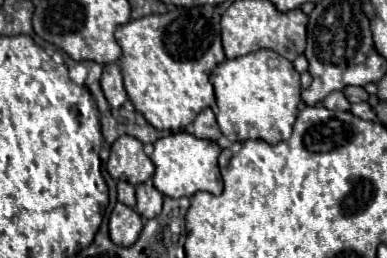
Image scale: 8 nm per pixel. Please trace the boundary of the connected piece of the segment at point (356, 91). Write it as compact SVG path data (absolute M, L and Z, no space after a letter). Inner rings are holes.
M346 86L344 88L344 94L346 94L346 98L354 104L354 102L364 102L364 100L368 100L368 92L364 90L364 88L360 88L360 86Z

